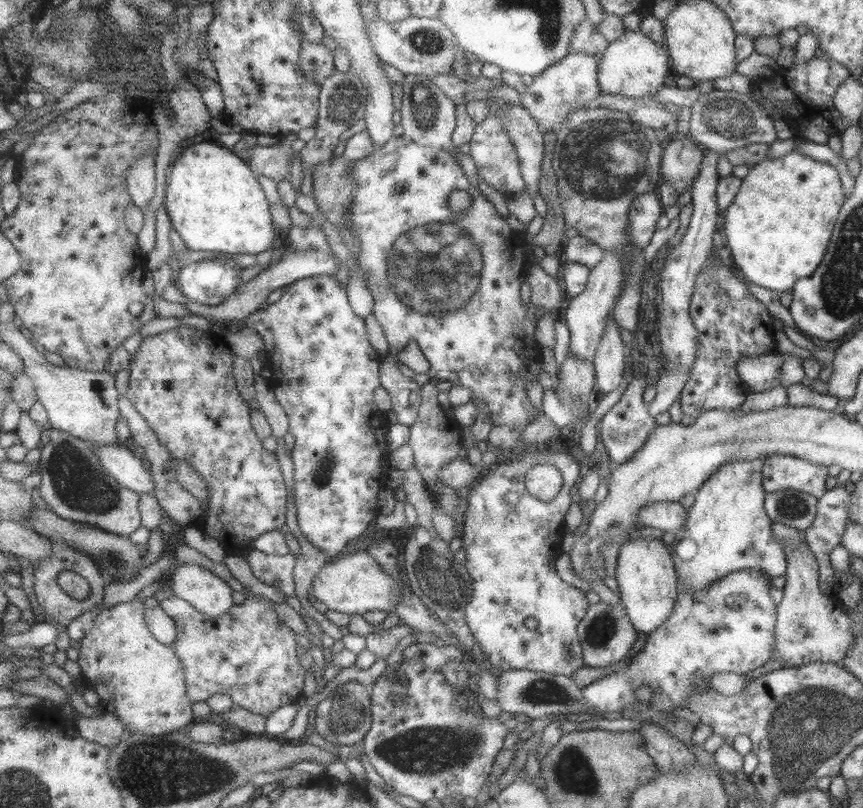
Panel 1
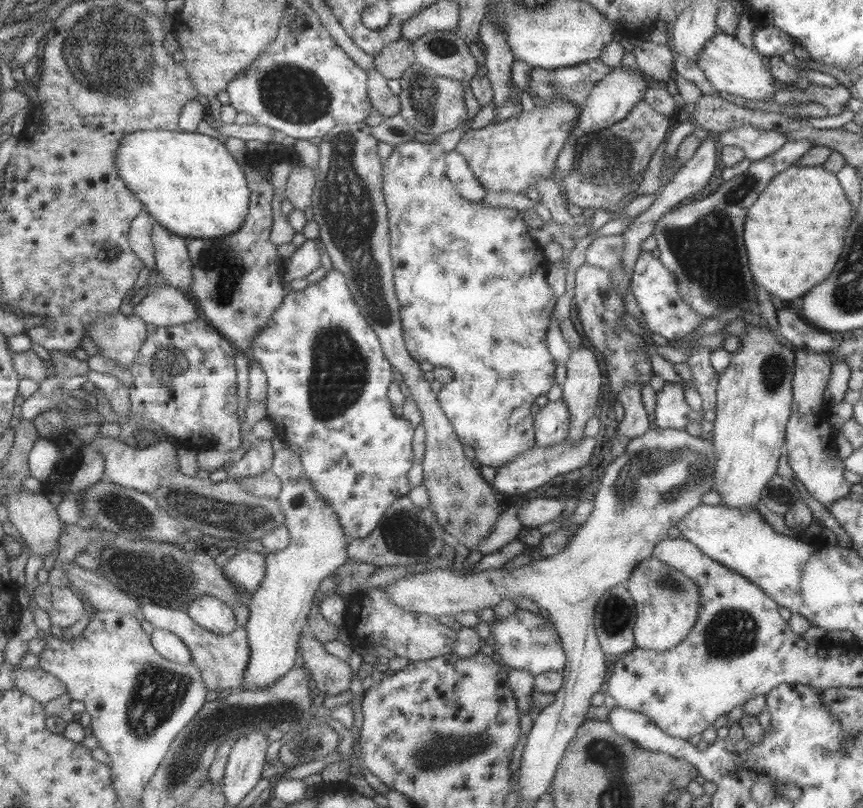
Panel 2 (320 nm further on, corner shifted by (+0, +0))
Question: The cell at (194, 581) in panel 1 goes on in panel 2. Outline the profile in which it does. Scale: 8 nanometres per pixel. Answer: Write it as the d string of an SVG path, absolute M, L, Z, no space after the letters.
M198 596L193 600L189 614L199 626L215 634L233 634L238 629L233 608L216 596Z

